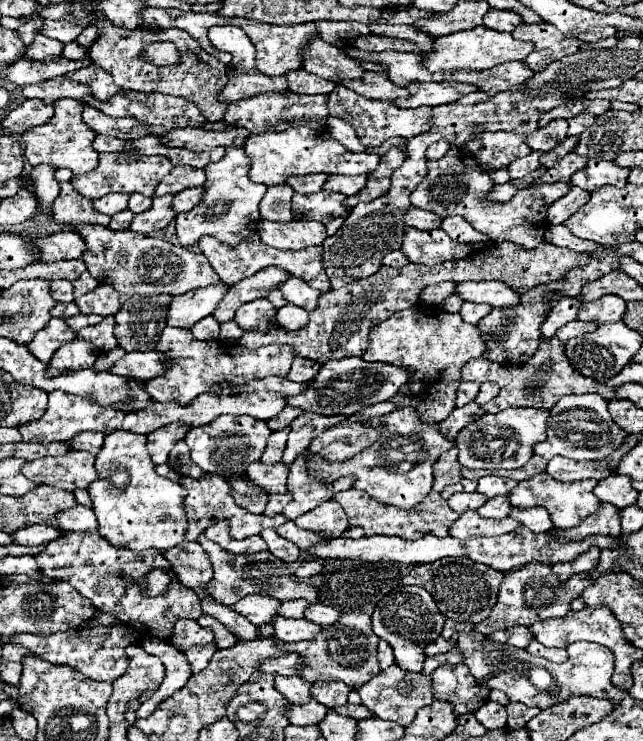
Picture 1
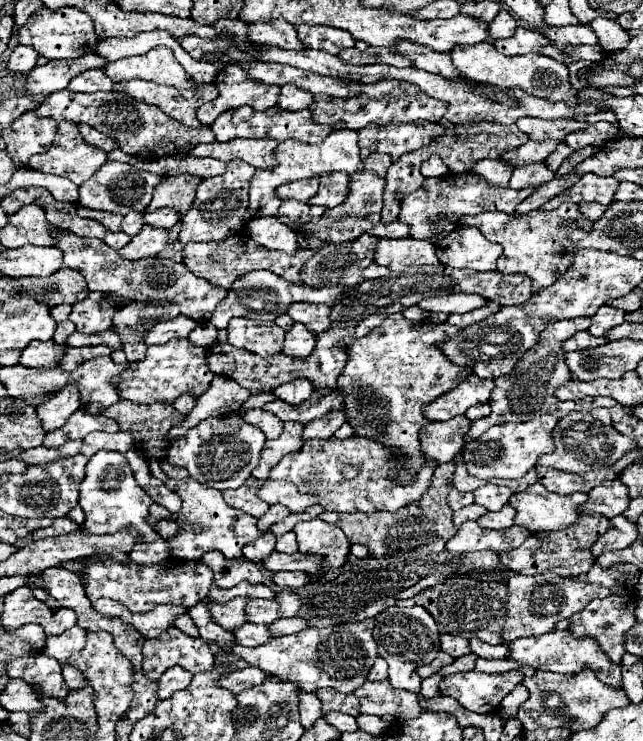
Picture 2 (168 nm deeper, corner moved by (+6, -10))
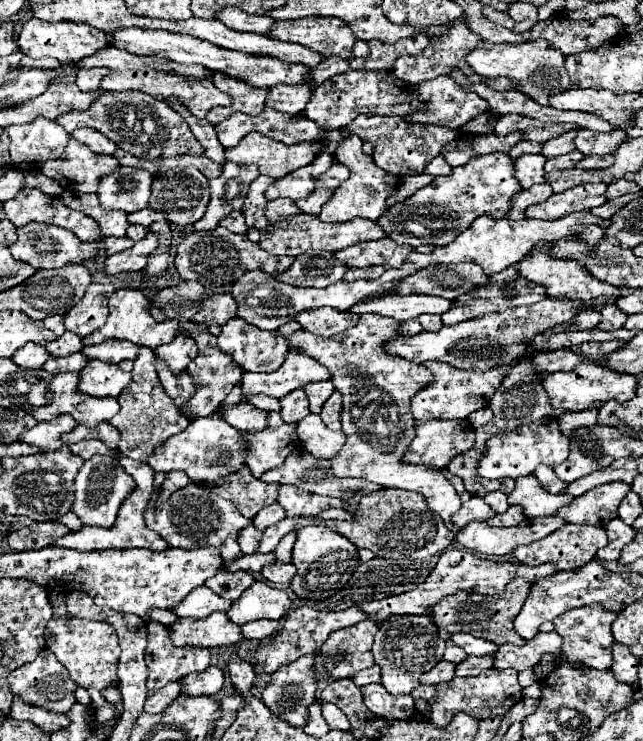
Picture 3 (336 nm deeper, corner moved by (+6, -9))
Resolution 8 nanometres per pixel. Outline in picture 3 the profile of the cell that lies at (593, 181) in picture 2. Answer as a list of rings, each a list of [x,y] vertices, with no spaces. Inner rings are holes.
[[[605,183],[575,185],[573,189],[567,189],[565,193],[551,195],[545,203],[529,205],[525,215],[533,217],[533,219],[557,219],[557,217],[569,215],[573,211],[587,211],[587,209],[603,205],[607,201],[605,191],[607,191]]]

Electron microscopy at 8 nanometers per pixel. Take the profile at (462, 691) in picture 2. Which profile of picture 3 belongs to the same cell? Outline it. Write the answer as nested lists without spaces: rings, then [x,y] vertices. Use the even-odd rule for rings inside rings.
[[[487,669],[485,673],[477,677],[453,677],[453,681],[447,681],[445,685],[437,685],[437,691],[431,699],[431,721],[437,725],[437,719],[451,721],[455,713],[463,711],[475,719],[489,719],[503,715],[509,711],[517,701],[521,701],[521,685],[517,683],[517,671],[515,669]]]

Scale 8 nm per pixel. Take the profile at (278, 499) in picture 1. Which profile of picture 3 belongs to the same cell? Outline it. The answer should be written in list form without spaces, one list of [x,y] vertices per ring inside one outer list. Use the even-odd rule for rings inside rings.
[[[273,503],[273,505],[261,509],[261,511],[255,515],[253,525],[263,531],[263,529],[267,529],[269,525],[275,525],[275,523],[281,521],[281,519],[285,519],[285,509],[281,509],[279,503]]]

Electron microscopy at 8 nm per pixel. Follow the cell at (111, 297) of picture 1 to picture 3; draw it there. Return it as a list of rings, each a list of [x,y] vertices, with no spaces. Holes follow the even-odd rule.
[[[93,283],[87,293],[83,295],[83,299],[67,313],[65,317],[65,327],[73,333],[77,333],[79,337],[87,337],[89,333],[101,329],[101,325],[105,325],[107,321],[107,299],[109,293],[105,293],[101,289],[101,285]]]

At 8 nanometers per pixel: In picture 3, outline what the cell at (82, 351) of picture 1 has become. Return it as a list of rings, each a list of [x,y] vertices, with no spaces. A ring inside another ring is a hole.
[[[63,413],[61,417],[53,417],[49,421],[37,423],[33,429],[29,429],[21,435],[21,441],[29,443],[29,445],[37,445],[43,451],[53,451],[53,449],[61,447],[61,435],[71,431],[75,425],[77,425],[77,421],[73,421],[73,417]]]

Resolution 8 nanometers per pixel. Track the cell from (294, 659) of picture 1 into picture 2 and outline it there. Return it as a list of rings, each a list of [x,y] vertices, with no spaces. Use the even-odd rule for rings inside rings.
[[[247,666],[243,670],[237,670],[237,672],[231,672],[231,674],[223,674],[219,680],[217,680],[217,686],[221,688],[227,688],[229,692],[233,694],[239,694],[241,690],[245,688],[251,688],[251,686],[257,686],[259,682],[263,682],[267,678],[267,674],[263,670],[257,670],[253,666]]]

